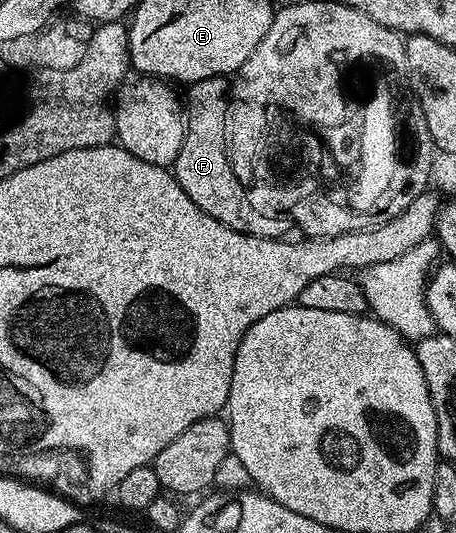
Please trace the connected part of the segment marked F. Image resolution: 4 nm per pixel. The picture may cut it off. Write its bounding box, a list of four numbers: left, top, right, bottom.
[172,75,292,239]

